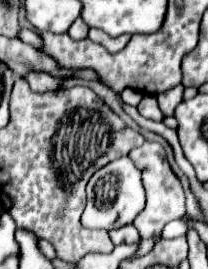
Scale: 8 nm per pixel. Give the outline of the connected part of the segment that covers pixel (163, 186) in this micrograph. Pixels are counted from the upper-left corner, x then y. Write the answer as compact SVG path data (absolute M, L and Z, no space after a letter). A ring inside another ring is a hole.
M145 142L143 146L135 148L129 158L133 160L133 164L141 170L143 174L143 186L145 186L145 194L147 194L147 204L145 204L145 210L135 218L135 228L139 230L141 238L147 240L147 238L153 238L155 242L161 240L161 232L165 228L167 222L179 218L185 214L185 196L183 196L183 188L177 180L177 176L171 172L171 166L165 158L165 150L155 144L155 142Z

